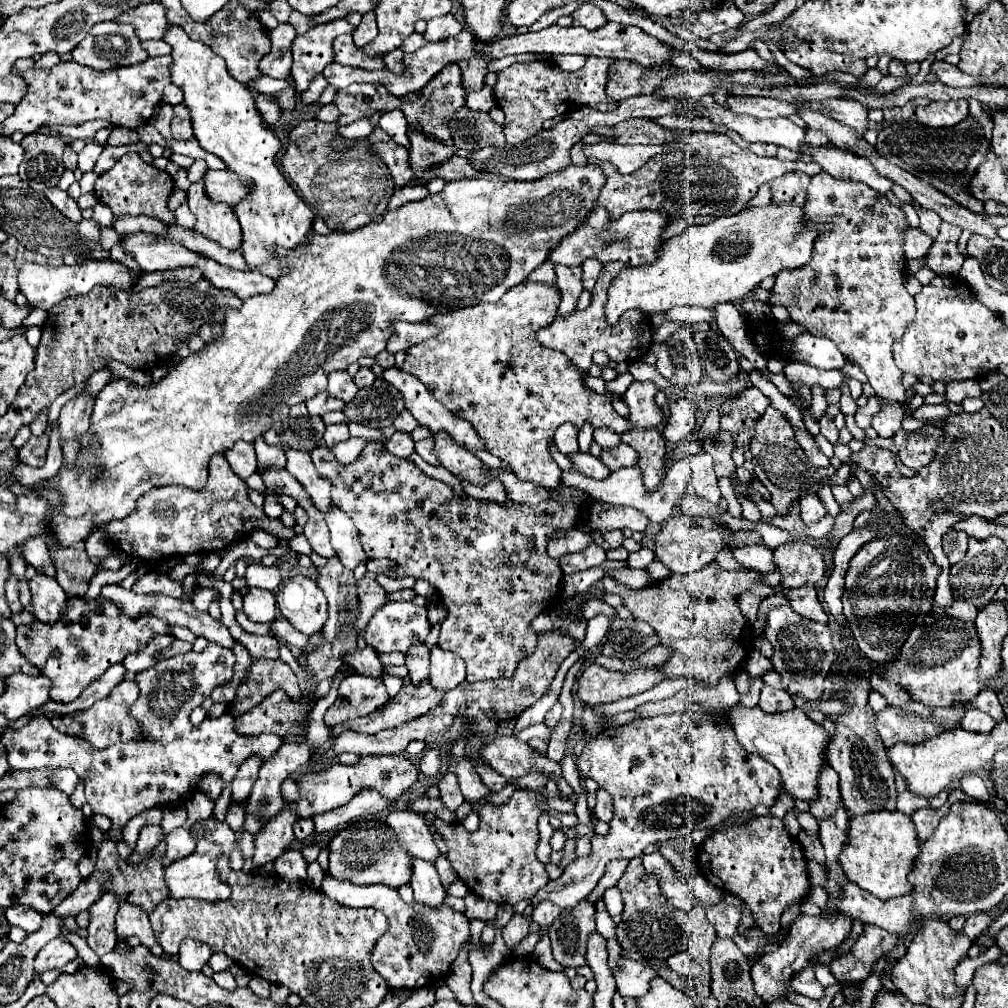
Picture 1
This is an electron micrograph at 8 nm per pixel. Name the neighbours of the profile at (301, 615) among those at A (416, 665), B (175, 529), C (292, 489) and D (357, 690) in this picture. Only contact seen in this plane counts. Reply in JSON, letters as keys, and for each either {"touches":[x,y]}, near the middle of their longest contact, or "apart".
{"A":"apart","B":"apart","C":"apart","D":"apart"}

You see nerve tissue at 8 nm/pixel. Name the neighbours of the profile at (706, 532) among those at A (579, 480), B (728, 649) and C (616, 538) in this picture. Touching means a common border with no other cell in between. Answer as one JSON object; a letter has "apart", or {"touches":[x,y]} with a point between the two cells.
{"A":{"touches":[668,518]},"B":{"touches":[692,572]},"C":"apart"}

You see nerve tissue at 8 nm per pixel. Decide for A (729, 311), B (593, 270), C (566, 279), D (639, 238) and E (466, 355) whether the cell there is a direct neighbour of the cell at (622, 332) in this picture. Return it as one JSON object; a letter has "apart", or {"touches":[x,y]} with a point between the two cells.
{"A":"apart","B":{"touches":[598,277]},"C":{"touches":[567,313]},"D":{"touches":[618,261]},"E":{"touches":[551,347]}}

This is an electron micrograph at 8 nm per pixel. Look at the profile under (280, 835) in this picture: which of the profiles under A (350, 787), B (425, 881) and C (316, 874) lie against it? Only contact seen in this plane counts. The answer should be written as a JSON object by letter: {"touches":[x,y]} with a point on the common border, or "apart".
{"A":{"touches":[293,811]},"B":"apart","C":"apart"}

